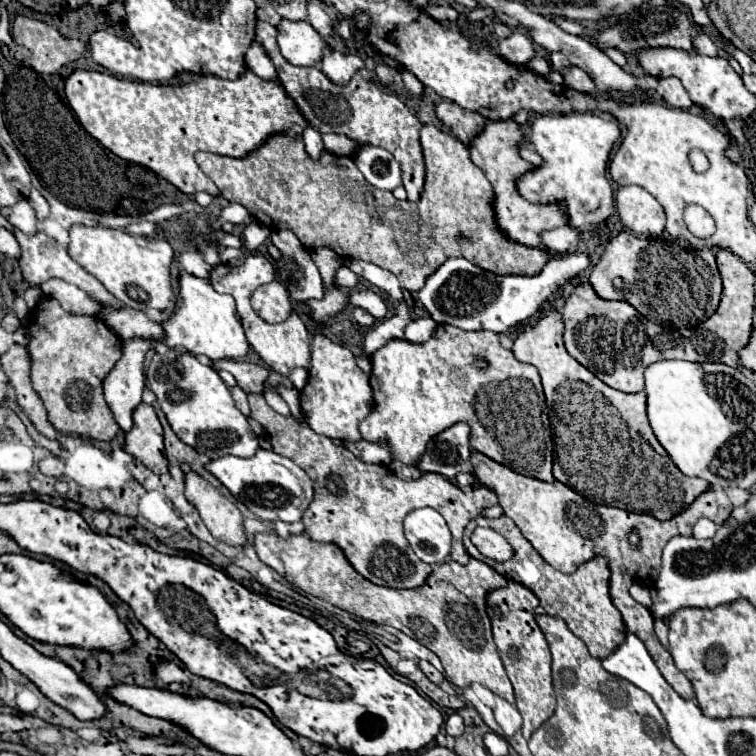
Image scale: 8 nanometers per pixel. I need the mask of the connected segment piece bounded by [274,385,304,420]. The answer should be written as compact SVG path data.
M278 385L278 386L274 387L274 389L288 403L292 415L294 417L296 417L298 420L304 420L304 415L300 414L300 413L302 413L302 410L299 406L299 404L300 404L300 392L294 387L290 387L288 389L282 385Z

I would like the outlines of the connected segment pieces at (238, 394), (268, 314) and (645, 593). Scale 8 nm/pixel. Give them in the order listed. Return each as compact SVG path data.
M234 386L234 388L232 388L232 398L234 398L238 410L240 410L244 416L250 418L252 412L250 412L250 406L248 406L248 396L246 396L246 392L244 392L240 386Z
M276 280L260 286L252 296L254 310L270 322L270 318L288 318L292 314L292 304L286 288Z
M634 584L634 586L630 588L630 594L632 594L632 598L634 598L636 602L644 604L646 608L650 608L650 604L652 604L652 596L650 596L650 590L648 590L646 586L642 586L642 584Z

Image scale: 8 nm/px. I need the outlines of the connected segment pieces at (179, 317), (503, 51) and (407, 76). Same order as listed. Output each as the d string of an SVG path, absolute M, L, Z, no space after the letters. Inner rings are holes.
M186 272L180 274L180 302L164 324L164 342L174 350L188 350L196 356L204 354L212 360L244 358L252 348L246 340L238 310L230 294L220 294L212 288L208 278L194 278Z
M514 30L508 38L500 40L500 56L512 64L528 64L534 58L532 40L522 32Z
M402 70L402 78L404 78L404 86L410 90L410 92L414 92L414 94L420 94L422 92L422 82L412 74L412 72L406 72L406 70Z

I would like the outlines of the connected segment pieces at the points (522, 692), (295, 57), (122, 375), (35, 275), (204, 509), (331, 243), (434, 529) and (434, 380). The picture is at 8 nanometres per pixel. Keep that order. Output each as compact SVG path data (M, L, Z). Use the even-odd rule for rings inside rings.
M508 580L504 588L496 588L488 592L486 606L494 630L494 642L500 650L500 658L516 692L516 708L524 718L522 734L526 740L530 740L532 732L540 728L556 708L556 700L554 700L556 692L554 692L552 670L550 670L552 664L550 650L544 640L544 634L534 622L534 608L538 606L538 598L524 584Z
M282 18L278 24L278 46L282 56L294 66L314 66L322 60L326 42L310 22L292 22Z
M134 338L124 342L122 358L104 380L104 398L124 432L130 430L132 412L142 402L142 390L146 384L138 382L138 376L142 376L144 356L150 348L152 340Z
M14 232L14 236L16 236L16 240L18 240L18 244L20 244L20 248L22 248L22 254L20 254L20 270L22 270L22 274L24 274L24 280L28 282L28 284L42 284L44 280L50 280L50 278L62 278L62 280L66 280L66 282L70 282L70 284L76 284L78 288L82 288L88 296L92 296L94 300L98 300L98 302L104 302L104 304L112 304L112 306L120 306L120 302L116 302L114 300L114 296L110 296L110 292L94 278L94 276L90 276L80 264L76 264L72 258L70 258L70 254L66 252L66 248L64 246L60 246L56 240L52 240L50 236L46 236L46 234L42 234L42 232L36 232L36 234L30 234L30 236L26 236L24 232Z
M184 466L184 472L186 472L186 498L198 508L212 536L230 546L244 546L248 542L248 536L244 530L242 512L188 466Z
M432 124L422 126L420 130L420 142L424 150L424 162L426 162L426 182L420 200L398 200L392 196L392 192L378 192L378 188L370 188L366 180L362 180L362 174L358 172L354 160L350 156L336 156L326 152L318 162L310 160L302 138L290 138L290 136L272 136L268 142L264 142L258 150L248 154L246 158L230 158L210 152L198 152L196 162L204 170L204 174L220 188L222 196L228 202L238 202L246 206L254 218L260 222L266 220L282 230L292 230L304 248L332 248L336 254L346 258L360 258L364 262L372 262L384 270L390 270L406 288L408 292L418 292L426 278L434 274L448 258L466 258L472 264L500 274L500 276L536 276L550 260L550 256L544 250L538 248L526 248L522 244L510 242L494 222L494 210L492 210L492 198L494 190L488 182L486 174L470 160L468 146L464 146L454 134L446 134ZM462 232L470 232L474 240L462 240Z
M428 506L412 510L404 520L404 532L422 562L442 564L448 558L452 534L438 510Z
M440 324L434 336L422 344L398 338L388 340L380 350L370 356L370 362L374 408L360 422L360 434L368 442L384 442L394 460L400 460L404 464L416 464L426 452L428 442L436 434L456 422L466 422L470 426L470 446L474 452L482 452L518 474L532 476L544 482L554 482L554 440L538 370L532 364L522 364L520 360L516 360L512 350L500 344L498 334L488 330L466 332L450 324ZM474 356L486 358L488 370L474 368Z

